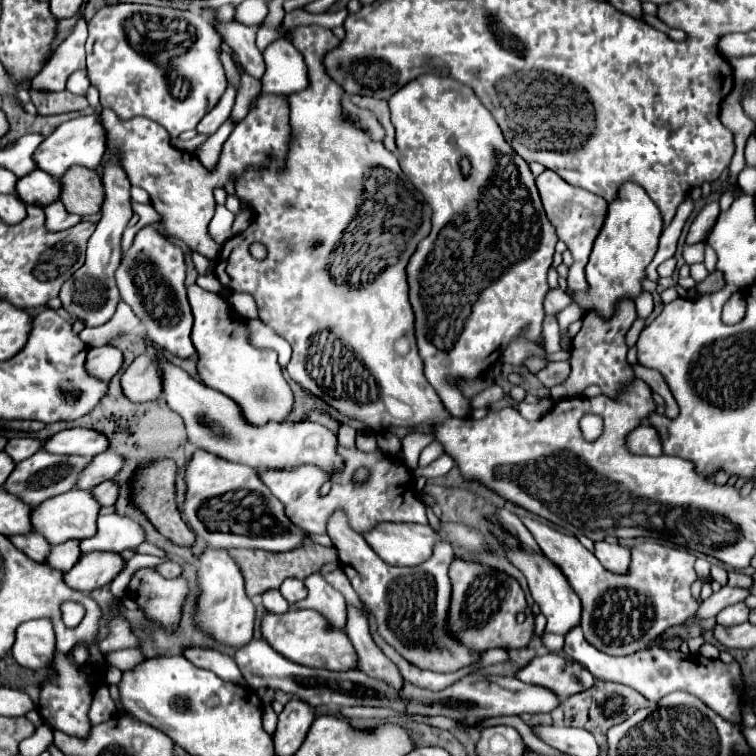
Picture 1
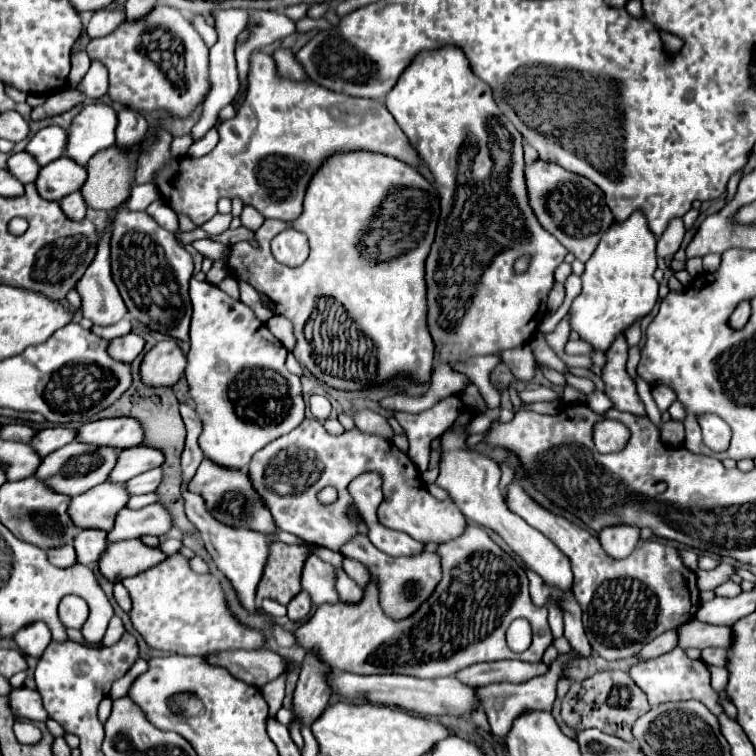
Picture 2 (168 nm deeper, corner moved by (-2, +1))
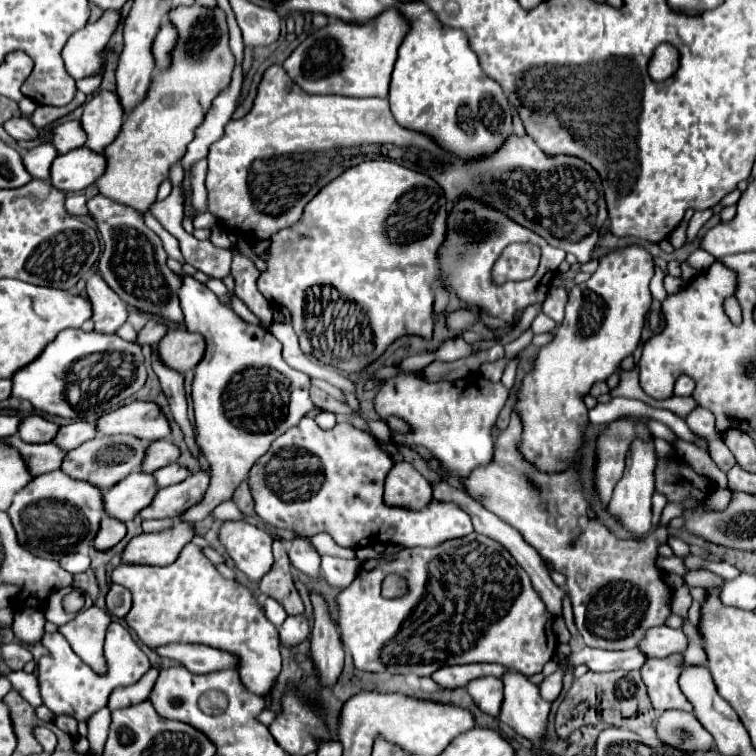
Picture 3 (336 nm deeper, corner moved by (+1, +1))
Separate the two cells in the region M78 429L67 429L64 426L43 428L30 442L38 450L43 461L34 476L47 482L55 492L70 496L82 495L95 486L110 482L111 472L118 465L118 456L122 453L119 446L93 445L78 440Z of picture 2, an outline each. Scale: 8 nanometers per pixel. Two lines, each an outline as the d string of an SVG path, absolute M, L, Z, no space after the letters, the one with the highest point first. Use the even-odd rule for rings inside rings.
M57 425L56 427L39 430L30 444L33 449L38 450L42 458L45 458L48 454L55 452L56 449L77 440L77 435L78 429L67 429L64 426Z
M77 439L43 458L34 476L47 482L55 492L70 496L82 495L95 486L110 482L111 472L114 472L115 465L118 465L120 453L122 450L119 446L93 445Z

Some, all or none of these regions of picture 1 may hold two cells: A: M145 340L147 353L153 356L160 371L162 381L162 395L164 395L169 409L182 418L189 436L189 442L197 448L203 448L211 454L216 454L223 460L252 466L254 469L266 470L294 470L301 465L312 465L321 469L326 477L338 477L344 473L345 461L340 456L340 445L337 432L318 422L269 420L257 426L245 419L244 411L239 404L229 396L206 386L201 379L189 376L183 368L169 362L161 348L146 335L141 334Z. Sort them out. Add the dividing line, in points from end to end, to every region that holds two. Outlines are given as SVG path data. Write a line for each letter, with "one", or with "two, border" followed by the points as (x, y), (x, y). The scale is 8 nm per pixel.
A: one

